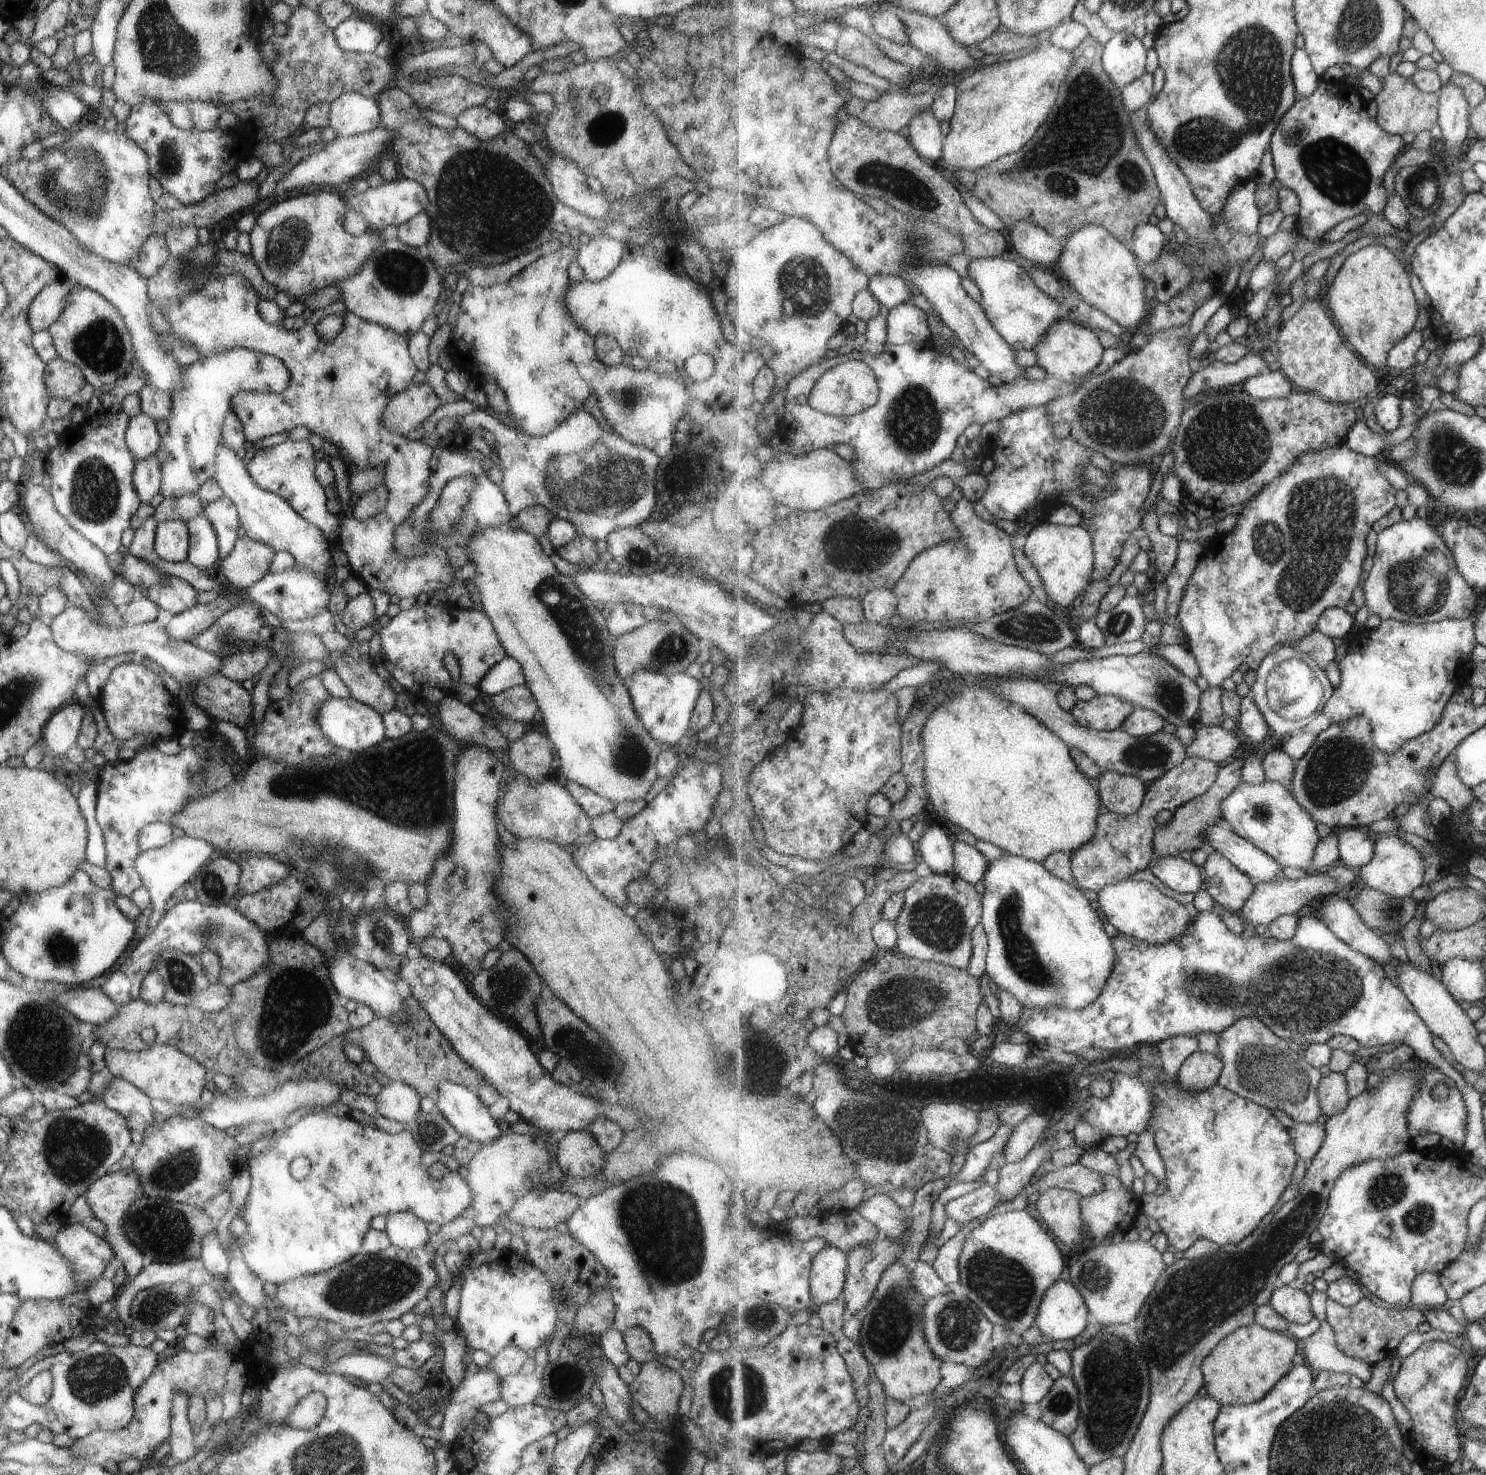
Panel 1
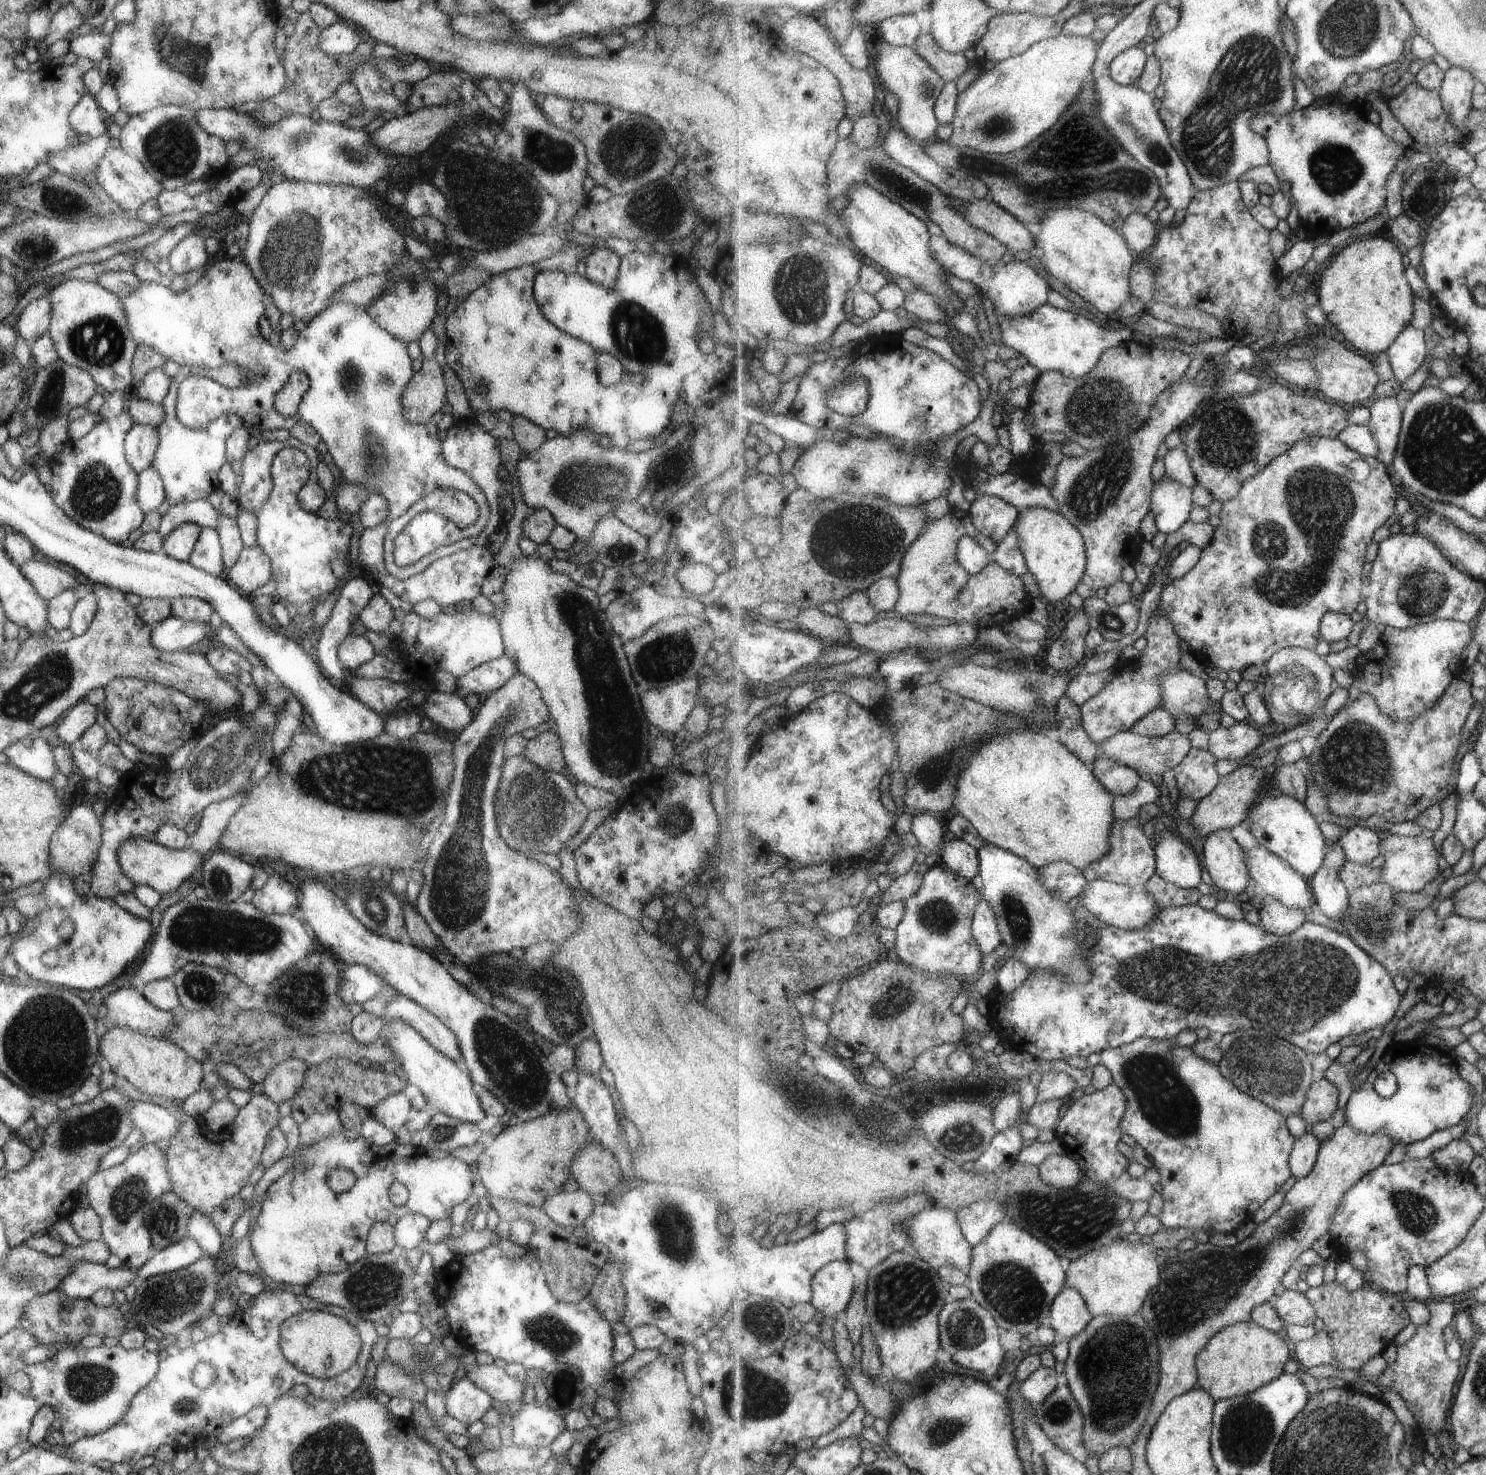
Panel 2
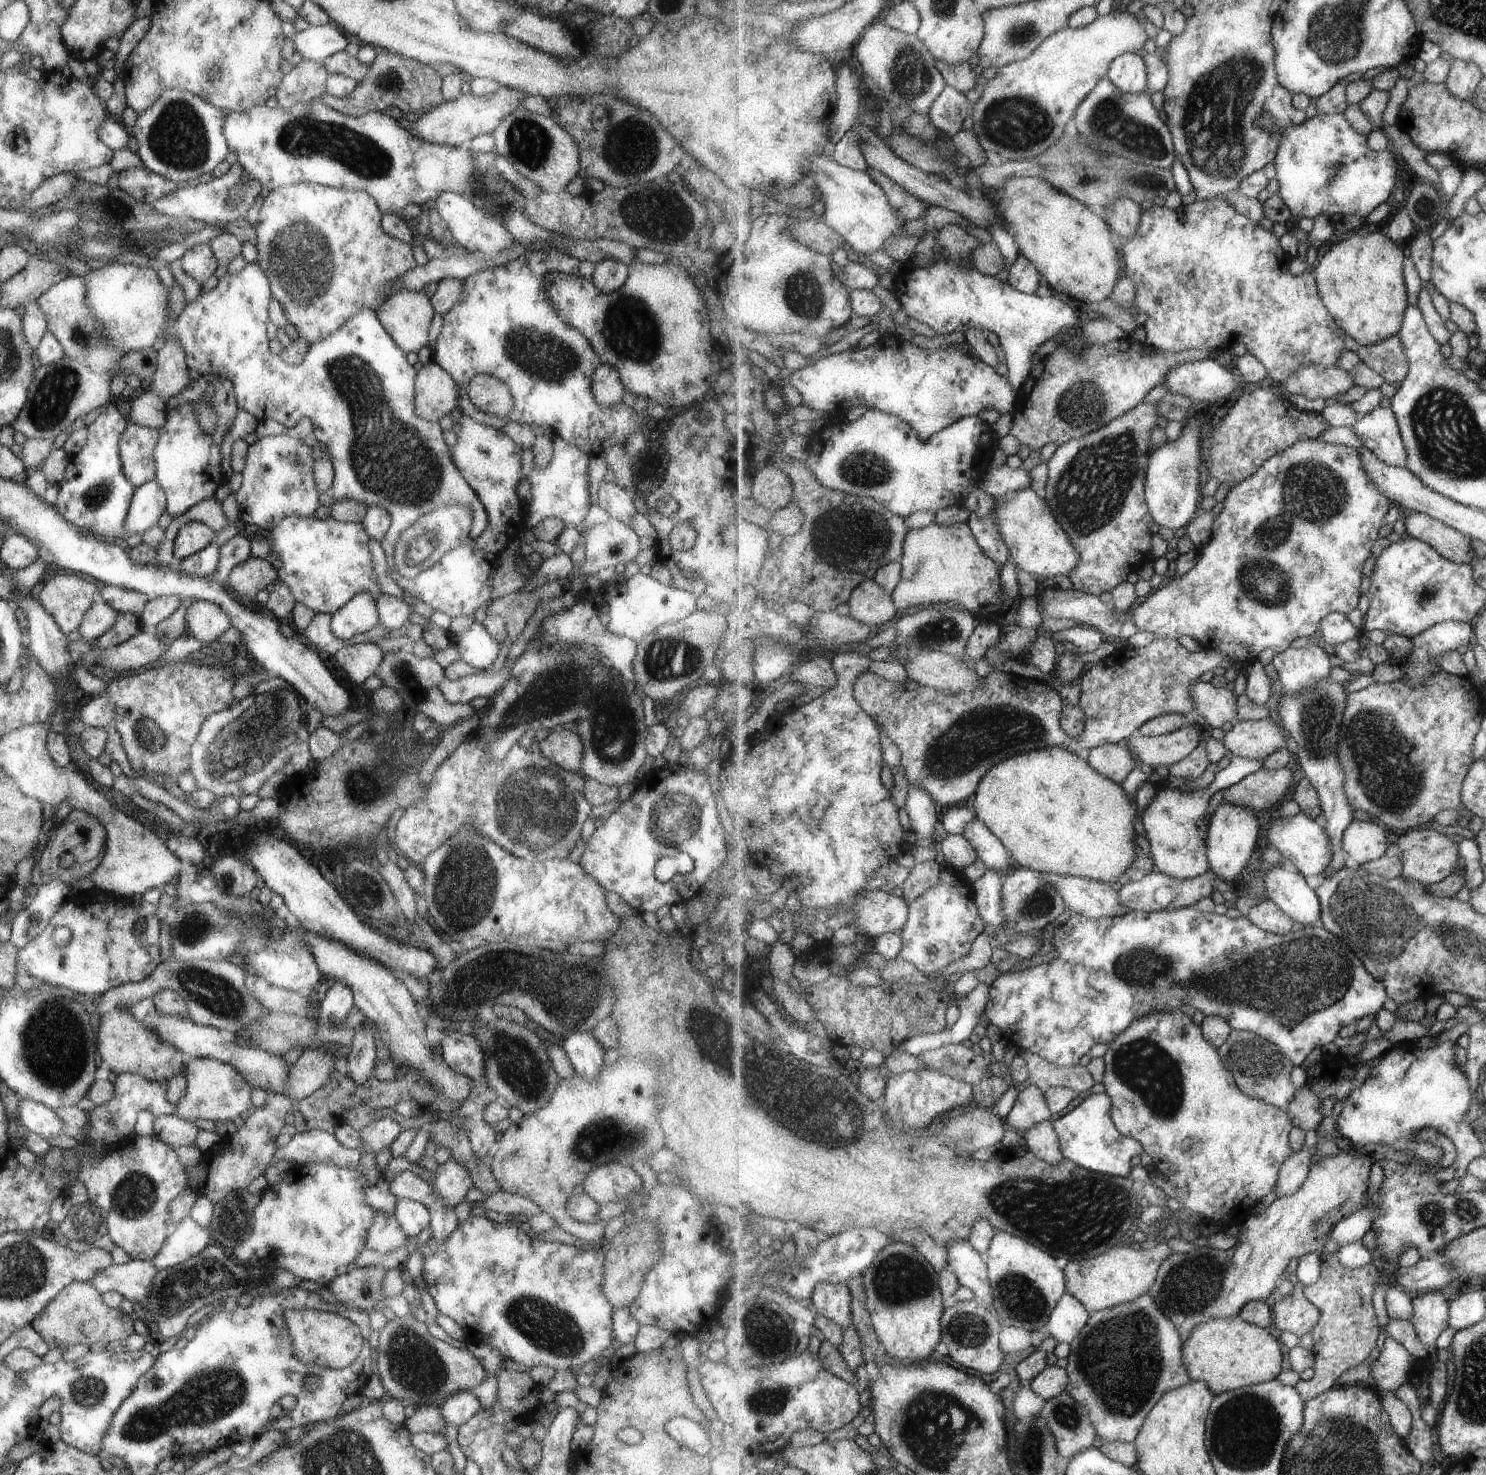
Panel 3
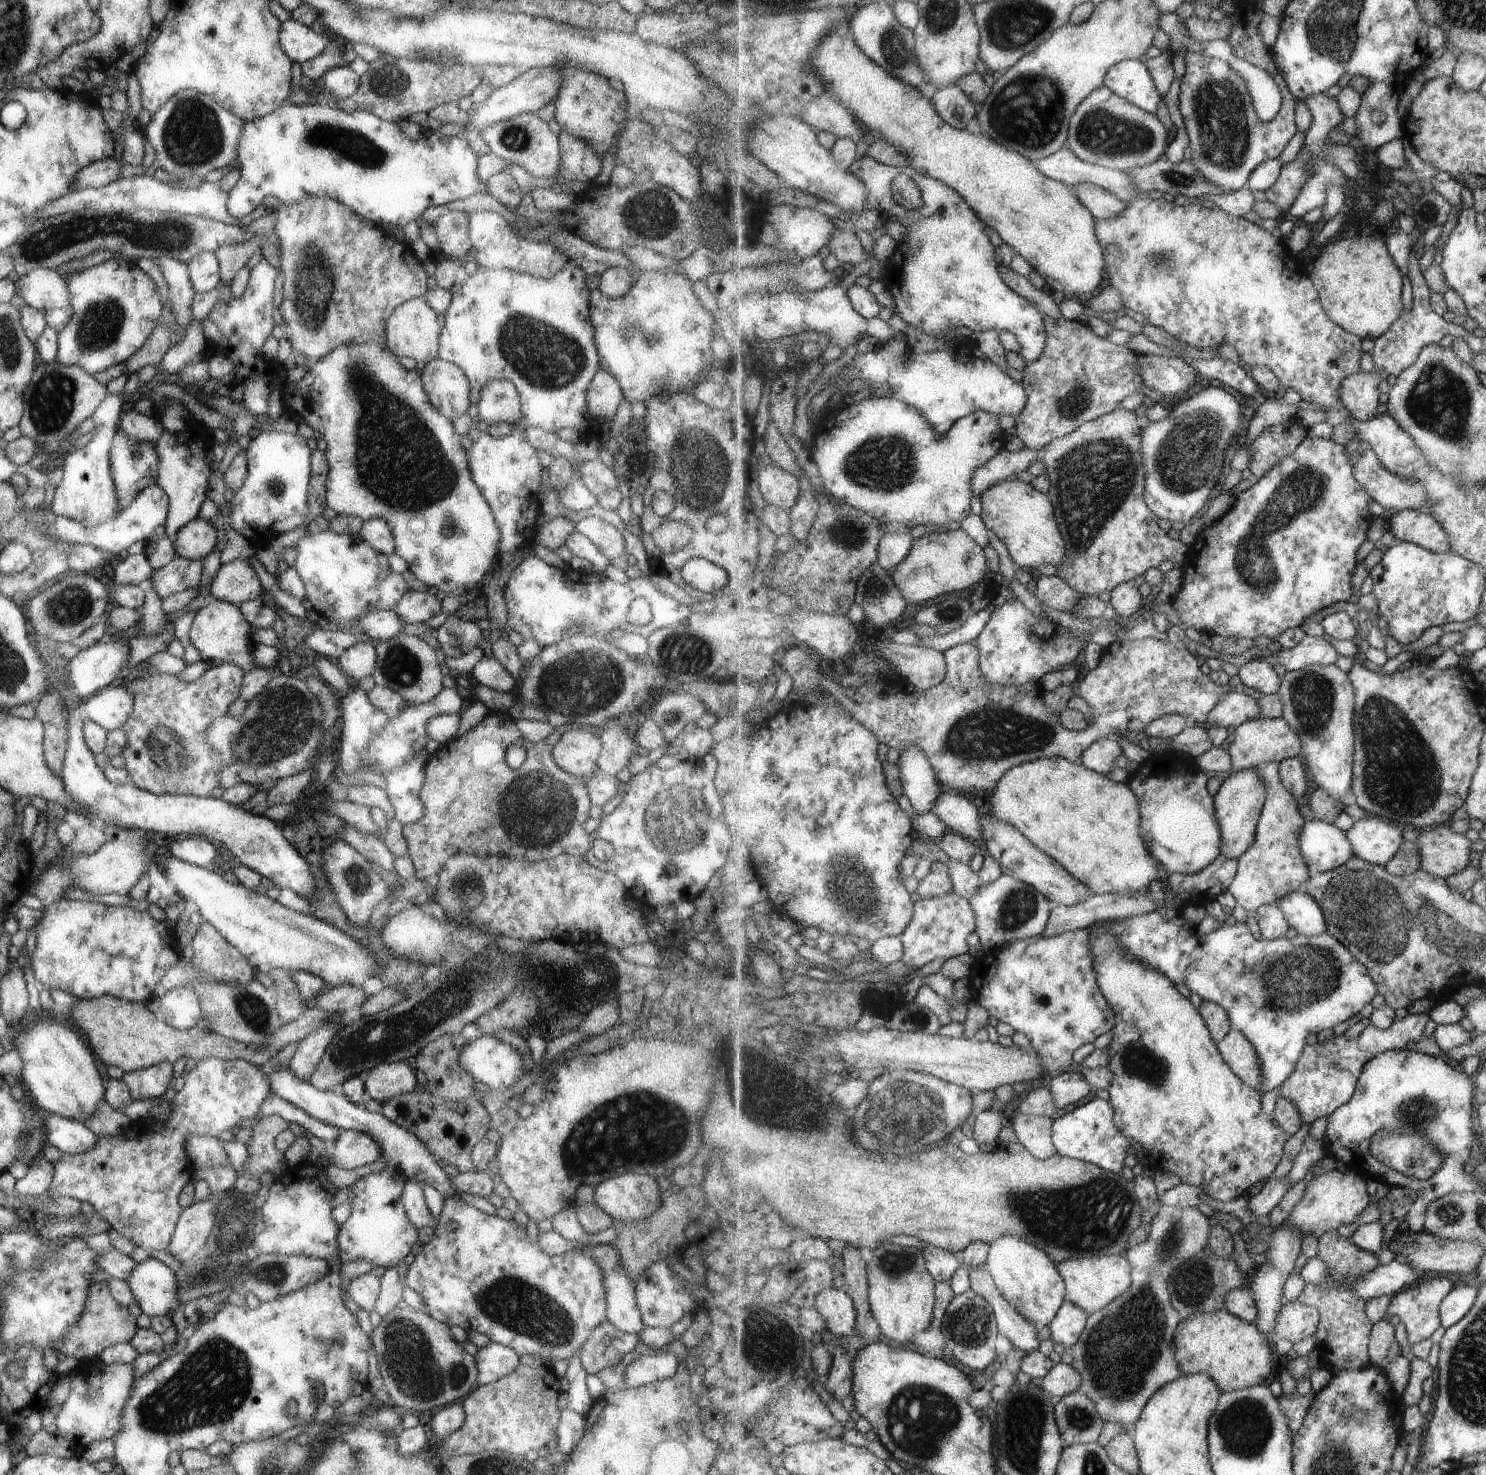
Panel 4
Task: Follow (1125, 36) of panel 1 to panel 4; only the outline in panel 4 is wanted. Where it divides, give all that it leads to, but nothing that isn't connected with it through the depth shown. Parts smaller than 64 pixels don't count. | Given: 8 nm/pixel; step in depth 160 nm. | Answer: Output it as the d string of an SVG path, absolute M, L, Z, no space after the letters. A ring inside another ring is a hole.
M1125 59L1110 68L1103 85L1150 113L1157 112L1163 100L1150 68L1139 59Z

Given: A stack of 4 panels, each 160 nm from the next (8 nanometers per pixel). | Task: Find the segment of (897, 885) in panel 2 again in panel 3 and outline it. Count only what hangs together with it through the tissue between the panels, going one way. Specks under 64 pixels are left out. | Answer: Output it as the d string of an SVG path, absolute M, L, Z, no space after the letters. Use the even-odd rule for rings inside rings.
M936 861L915 863L909 878L900 886L907 903L917 900L940 883L943 865Z

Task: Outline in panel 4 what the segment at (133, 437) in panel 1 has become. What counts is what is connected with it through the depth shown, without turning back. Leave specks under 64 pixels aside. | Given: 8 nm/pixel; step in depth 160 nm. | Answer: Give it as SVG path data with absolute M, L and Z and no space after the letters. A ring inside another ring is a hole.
M121 431L113 435L108 463L117 499L116 512L122 511L146 486L155 483L156 452L154 442L130 441ZM131 444L139 445L139 456L131 454Z

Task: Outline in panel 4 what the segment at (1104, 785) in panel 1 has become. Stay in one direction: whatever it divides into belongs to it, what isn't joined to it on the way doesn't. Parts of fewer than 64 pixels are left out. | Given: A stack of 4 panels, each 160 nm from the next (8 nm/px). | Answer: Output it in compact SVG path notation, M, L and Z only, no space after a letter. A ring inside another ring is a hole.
M1116 736L1103 737L1083 751L1079 764L1106 775L1115 766L1123 764L1125 759L1122 752L1123 750L1121 750Z

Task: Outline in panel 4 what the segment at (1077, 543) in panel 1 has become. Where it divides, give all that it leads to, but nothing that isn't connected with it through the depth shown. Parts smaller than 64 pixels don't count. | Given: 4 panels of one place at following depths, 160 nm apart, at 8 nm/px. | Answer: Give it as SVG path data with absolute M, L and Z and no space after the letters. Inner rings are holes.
M1006 479L1001 483L988 488L980 497L982 510L981 516L991 534L1005 544L1012 560L1023 568L1032 568L1036 573L1037 566L1050 564L1057 566L1065 562L1066 542L1059 528L1058 519L1055 516L1055 507L1048 493L1039 492L1030 483L1020 479Z

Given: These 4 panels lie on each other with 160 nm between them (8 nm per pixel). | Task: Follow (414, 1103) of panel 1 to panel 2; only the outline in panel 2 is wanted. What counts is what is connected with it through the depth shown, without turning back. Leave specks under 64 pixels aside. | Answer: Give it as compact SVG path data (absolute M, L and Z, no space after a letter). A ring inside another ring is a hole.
M399 1091L381 1099L371 1108L370 1113L375 1122L397 1135L403 1123L411 1119L411 1103L403 1091Z

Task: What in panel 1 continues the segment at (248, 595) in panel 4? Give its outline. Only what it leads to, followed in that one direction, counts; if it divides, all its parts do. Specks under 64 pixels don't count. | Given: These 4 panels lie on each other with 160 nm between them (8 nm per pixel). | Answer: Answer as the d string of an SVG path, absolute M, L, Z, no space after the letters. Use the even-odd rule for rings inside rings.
M245 536L234 542L231 552L221 558L217 574L229 585L246 589L268 573L274 550Z

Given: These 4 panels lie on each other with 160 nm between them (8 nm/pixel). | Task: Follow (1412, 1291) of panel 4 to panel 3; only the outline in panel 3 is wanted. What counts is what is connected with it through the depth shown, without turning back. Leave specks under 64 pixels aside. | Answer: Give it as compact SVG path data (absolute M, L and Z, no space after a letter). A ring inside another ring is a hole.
M1429 1291L1423 1292L1418 1295L1413 1295L1414 1313L1410 1318L1410 1321L1415 1326L1417 1334L1420 1339L1429 1346L1435 1345L1437 1338L1441 1336L1443 1330L1447 1330L1450 1327L1450 1301L1447 1301L1448 1297L1445 1297L1445 1291Z

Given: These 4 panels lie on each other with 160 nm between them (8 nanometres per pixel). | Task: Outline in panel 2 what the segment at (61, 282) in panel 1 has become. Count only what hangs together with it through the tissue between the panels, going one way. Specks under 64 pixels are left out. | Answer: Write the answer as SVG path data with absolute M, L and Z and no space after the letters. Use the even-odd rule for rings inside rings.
M48 294L31 301L18 314L19 317L14 324L17 334L30 345L48 329L50 312Z

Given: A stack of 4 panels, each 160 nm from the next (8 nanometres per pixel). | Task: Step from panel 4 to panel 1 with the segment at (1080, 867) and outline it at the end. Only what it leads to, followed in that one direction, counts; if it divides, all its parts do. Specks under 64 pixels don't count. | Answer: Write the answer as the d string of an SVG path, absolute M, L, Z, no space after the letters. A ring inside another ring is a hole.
M957 681L947 683L947 687L956 690L956 697L943 703L941 707L931 713L923 731L924 741L926 742L926 762L923 768L926 772L930 806L933 810L951 823L960 826L961 829L968 830L977 840L983 839L997 845L998 848L1006 850L1009 855L1022 856L1040 863L1058 852L1069 853L1072 856L1084 844L1090 843L1098 832L1098 818L1102 798L1098 789L1093 786L1091 777L1088 777L1075 762L1071 754L1071 746L1062 737L1057 736L1050 728L1047 728L1047 725L1043 724L1037 717L1025 712L1017 703L1013 704L1001 695L996 695L985 683L973 685L973 683L961 681L961 686L959 686L959 681Z

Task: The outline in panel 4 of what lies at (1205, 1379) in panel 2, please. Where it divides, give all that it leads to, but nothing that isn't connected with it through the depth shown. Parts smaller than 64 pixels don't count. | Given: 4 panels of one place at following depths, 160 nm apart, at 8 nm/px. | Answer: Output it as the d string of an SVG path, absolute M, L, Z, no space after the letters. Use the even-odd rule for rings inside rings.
M1249 1288L1231 1289L1226 1294L1225 1309L1196 1312L1183 1319L1175 1333L1173 1352L1185 1375L1207 1373L1224 1393L1246 1389L1263 1382L1273 1372L1273 1346L1255 1326L1258 1308Z

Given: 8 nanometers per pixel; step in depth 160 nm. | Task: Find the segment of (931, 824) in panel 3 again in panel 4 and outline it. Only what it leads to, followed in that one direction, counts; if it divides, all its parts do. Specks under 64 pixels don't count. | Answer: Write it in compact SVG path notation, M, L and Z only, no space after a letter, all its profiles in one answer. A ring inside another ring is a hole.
M909 745L899 753L897 766L900 768L904 793L910 798L917 814L929 813L943 788L936 778L936 770L933 768L925 751L921 750L917 745Z

